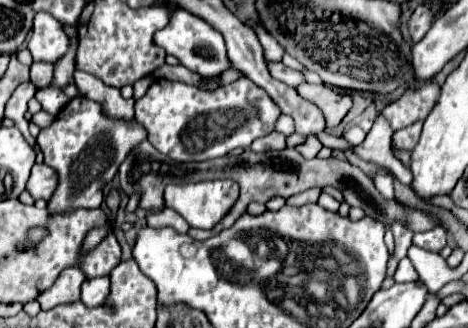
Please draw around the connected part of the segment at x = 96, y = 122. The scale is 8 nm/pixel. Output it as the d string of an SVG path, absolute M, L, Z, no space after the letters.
M76 95L66 109L58 113L50 127L40 129L36 143L44 153L44 163L58 171L60 183L48 209L100 207L104 187L116 177L118 167L130 151L146 141L146 129L136 119L118 119L104 113L98 101Z

